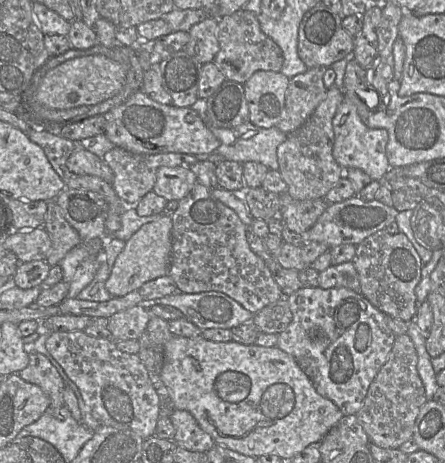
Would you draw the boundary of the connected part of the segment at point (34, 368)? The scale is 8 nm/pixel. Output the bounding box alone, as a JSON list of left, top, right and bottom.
[17,353,65,417]

